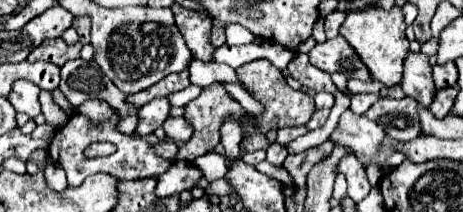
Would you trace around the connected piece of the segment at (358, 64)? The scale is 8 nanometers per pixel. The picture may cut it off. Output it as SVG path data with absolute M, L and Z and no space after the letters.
M342 35L314 45L314 49L308 55L310 63L326 73L338 71L344 73L348 79L372 81L368 67L362 63L358 53L348 45L348 41Z

